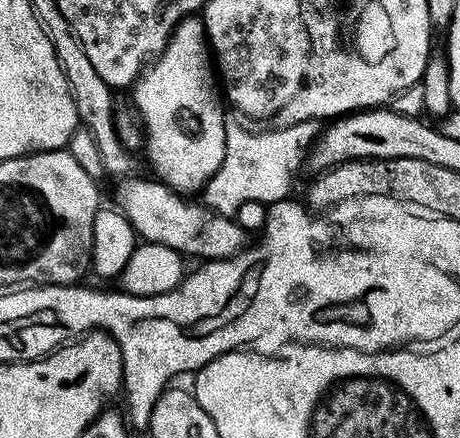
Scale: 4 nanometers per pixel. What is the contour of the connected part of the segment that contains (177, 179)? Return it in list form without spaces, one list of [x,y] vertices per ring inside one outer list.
[[[200,16],[184,17],[173,31],[167,47],[137,78],[132,86],[133,105],[145,124],[145,133],[149,142],[145,149],[149,152],[149,161],[158,178],[169,188],[182,195],[193,195],[196,189],[213,181],[213,172],[223,163],[225,158],[225,109],[223,93],[215,76],[215,65],[211,60],[211,46],[205,31],[204,20]]]

